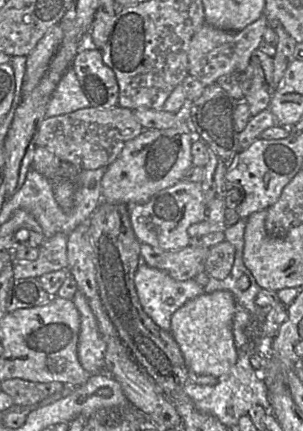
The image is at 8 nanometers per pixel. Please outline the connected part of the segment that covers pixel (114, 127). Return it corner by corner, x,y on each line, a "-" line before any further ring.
84,108
72,113
45,118
38,124
33,137
36,146
43,147
63,162
71,163
77,170
96,170
107,167
116,160
126,143
144,131
131,109

